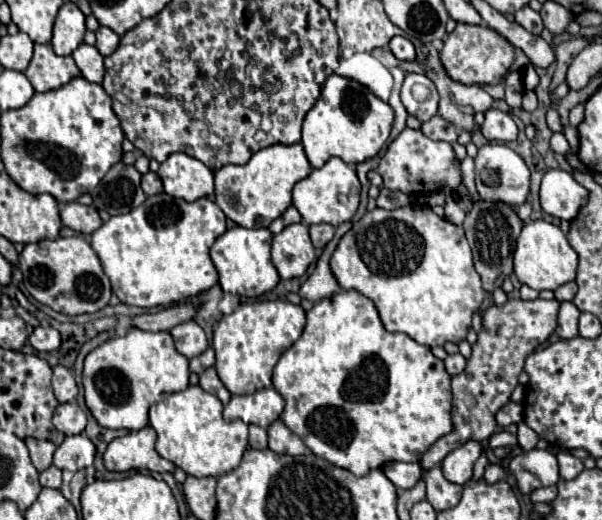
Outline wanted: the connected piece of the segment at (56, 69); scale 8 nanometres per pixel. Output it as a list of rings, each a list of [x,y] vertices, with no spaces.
[[[37,43],[33,59],[25,69],[25,77],[31,81],[35,91],[45,93],[69,83],[73,77],[79,77],[79,69],[73,57],[59,57],[53,53],[49,43]]]

